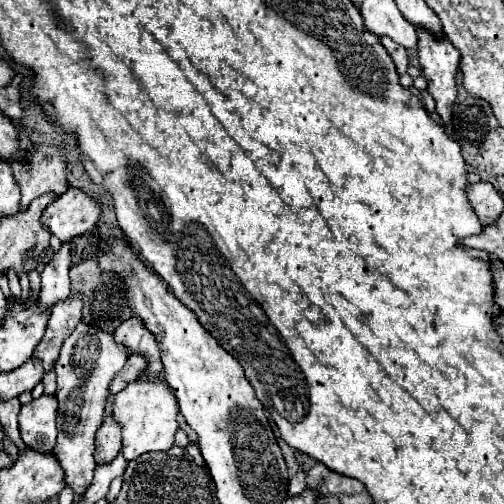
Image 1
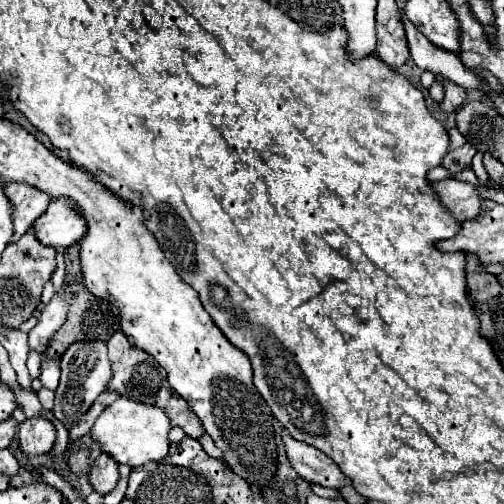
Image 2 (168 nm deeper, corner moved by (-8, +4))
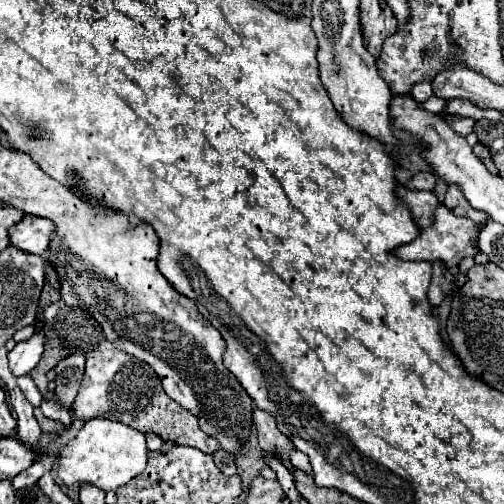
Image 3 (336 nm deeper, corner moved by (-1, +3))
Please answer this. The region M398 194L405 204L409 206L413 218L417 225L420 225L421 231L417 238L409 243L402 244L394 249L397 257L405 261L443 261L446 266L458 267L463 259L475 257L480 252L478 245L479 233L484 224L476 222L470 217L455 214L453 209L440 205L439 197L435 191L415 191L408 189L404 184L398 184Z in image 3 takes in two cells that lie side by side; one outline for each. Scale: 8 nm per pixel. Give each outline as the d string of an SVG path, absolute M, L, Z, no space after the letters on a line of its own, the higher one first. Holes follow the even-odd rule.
M398 184L398 194L409 206L413 218L420 228L429 228L433 225L436 210L440 208L439 197L435 191L415 191L408 189L404 184Z
M442 204L436 210L433 225L430 225L429 228L421 228L417 238L412 239L409 243L396 247L394 252L397 254L397 257L405 261L443 261L448 268L458 267L465 257L473 258L480 252L478 238L483 227L484 224L481 222L476 222L470 217L455 214L453 209Z

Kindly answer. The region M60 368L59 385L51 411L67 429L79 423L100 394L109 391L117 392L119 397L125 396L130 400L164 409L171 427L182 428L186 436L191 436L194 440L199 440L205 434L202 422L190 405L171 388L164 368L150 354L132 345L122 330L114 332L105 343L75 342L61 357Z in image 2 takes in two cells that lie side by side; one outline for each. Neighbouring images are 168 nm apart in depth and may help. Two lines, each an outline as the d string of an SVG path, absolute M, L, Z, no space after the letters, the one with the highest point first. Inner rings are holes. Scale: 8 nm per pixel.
M122 330L114 332L105 344L112 370L112 378L108 382L107 391L117 392L119 397L125 396L142 404L156 405L158 408L164 409L171 427L182 428L186 436L191 436L194 440L199 440L205 434L202 422L186 400L171 388L166 371L150 354L132 345Z
M103 341L75 342L60 359L61 374L52 413L67 428L79 423L100 394L107 391L112 378L107 346Z

